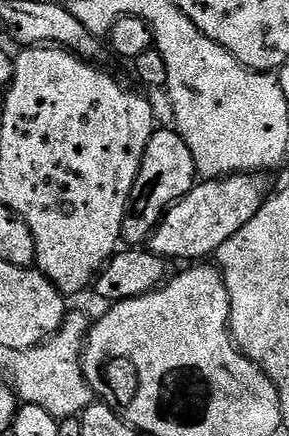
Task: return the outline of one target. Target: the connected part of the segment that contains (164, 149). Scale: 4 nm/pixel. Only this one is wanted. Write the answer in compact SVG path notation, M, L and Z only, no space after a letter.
M175 129L154 130L151 141L147 141L141 168L135 177L135 185L131 189L129 207L123 217L122 240L129 245L148 244L153 236L153 230L161 224L161 218L166 211L177 200L182 199L195 186L198 179L199 172L191 157L191 149L187 149L187 141L183 141L180 133Z

